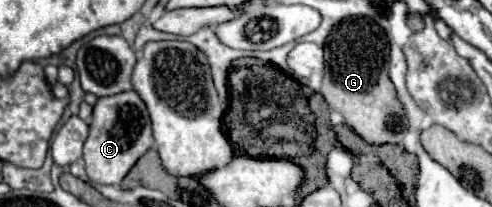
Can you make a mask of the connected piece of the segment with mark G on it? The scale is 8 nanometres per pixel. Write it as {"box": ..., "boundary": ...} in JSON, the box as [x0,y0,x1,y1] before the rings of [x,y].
{"box":[321,17,407,143],"boundary":[[[365,17],[341,21],[327,37],[327,61],[329,75],[321,87],[327,105],[341,113],[345,123],[367,143],[401,143],[407,117],[389,79],[389,43],[383,29]]]}

